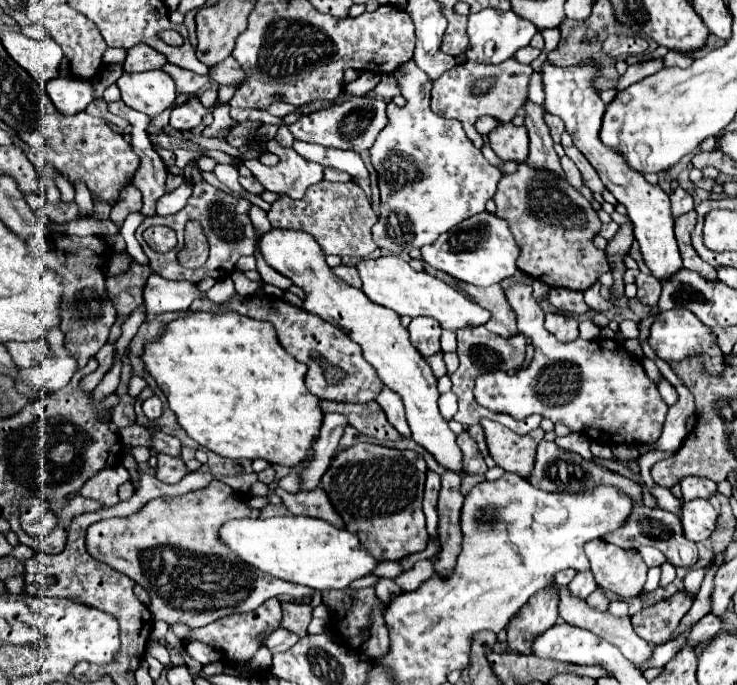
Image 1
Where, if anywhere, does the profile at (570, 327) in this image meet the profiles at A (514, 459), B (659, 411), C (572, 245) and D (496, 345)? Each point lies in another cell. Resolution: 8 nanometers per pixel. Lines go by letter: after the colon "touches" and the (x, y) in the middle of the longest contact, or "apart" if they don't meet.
A: apart
B: touches (554, 335)
C: apart
D: apart

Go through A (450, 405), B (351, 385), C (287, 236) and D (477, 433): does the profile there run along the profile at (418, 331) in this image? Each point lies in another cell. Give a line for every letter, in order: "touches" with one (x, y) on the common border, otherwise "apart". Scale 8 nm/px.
A: apart
B: apart
C: touches (414, 345)
D: apart

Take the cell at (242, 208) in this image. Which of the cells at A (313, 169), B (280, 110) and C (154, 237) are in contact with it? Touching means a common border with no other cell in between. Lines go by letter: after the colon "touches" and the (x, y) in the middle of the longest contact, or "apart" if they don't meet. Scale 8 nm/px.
A: apart
B: apart
C: touches (167, 227)

